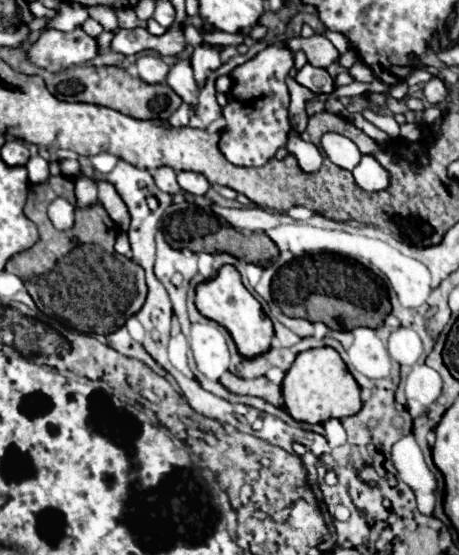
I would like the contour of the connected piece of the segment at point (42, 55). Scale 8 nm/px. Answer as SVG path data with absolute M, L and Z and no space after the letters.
M76 27L72 33L50 29L28 49L30 61L48 71L82 65L92 61L96 55L96 39L84 35L82 27Z

